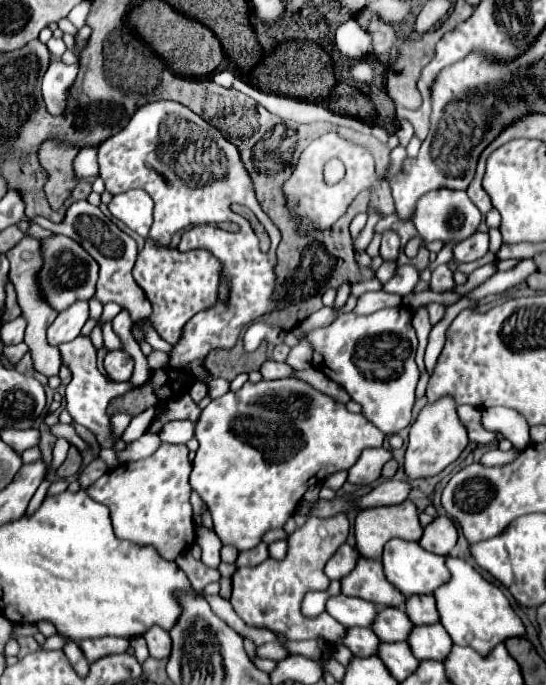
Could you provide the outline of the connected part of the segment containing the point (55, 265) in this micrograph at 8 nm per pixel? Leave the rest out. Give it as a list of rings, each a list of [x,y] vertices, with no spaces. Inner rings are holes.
[[[51,235],[41,239],[41,257],[43,257],[43,271],[37,273],[37,281],[41,287],[43,297],[49,301],[49,305],[55,311],[63,311],[69,307],[69,303],[75,301],[87,301],[95,293],[97,275],[79,275],[79,267],[99,267],[97,261],[73,239],[65,235]]]

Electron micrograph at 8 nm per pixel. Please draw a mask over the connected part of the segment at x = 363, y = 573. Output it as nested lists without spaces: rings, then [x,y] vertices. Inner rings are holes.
[[[357,553],[357,565],[351,573],[341,579],[341,593],[351,597],[361,597],[365,601],[377,603],[379,607],[403,607],[405,595],[393,589],[389,581],[385,581],[381,561],[373,561],[369,557],[361,557]]]

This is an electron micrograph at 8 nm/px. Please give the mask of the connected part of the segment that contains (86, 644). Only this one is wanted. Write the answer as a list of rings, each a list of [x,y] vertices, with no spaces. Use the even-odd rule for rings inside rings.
[[[101,637],[101,639],[85,639],[79,643],[85,659],[89,663],[113,655],[113,653],[125,653],[129,647],[127,639],[119,639],[119,637]]]

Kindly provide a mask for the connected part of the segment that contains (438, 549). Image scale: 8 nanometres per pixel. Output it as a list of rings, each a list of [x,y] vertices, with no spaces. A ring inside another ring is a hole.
[[[437,515],[425,529],[419,539],[419,545],[425,551],[431,551],[435,555],[449,555],[449,551],[457,543],[457,527],[449,517]]]

